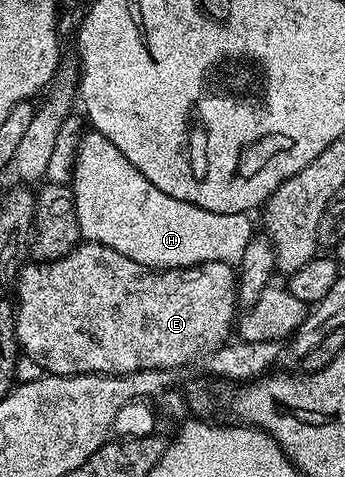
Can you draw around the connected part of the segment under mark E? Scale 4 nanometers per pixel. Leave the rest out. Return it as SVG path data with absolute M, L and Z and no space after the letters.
M82 243L76 245L67 255L54 261L45 259L42 265L25 265L17 277L17 341L21 344L20 352L24 356L35 359L39 367L54 377L77 377L81 373L100 373L102 375L120 375L122 373L137 373L140 369L171 369L180 370L180 365L189 361L189 353L204 355L220 346L221 329L234 324L235 313L238 308L237 284L238 274L234 266L227 263L212 261L199 263L182 269L149 269L146 265L135 263L135 259L127 259L127 255L119 255L119 251L111 251L111 247Z

